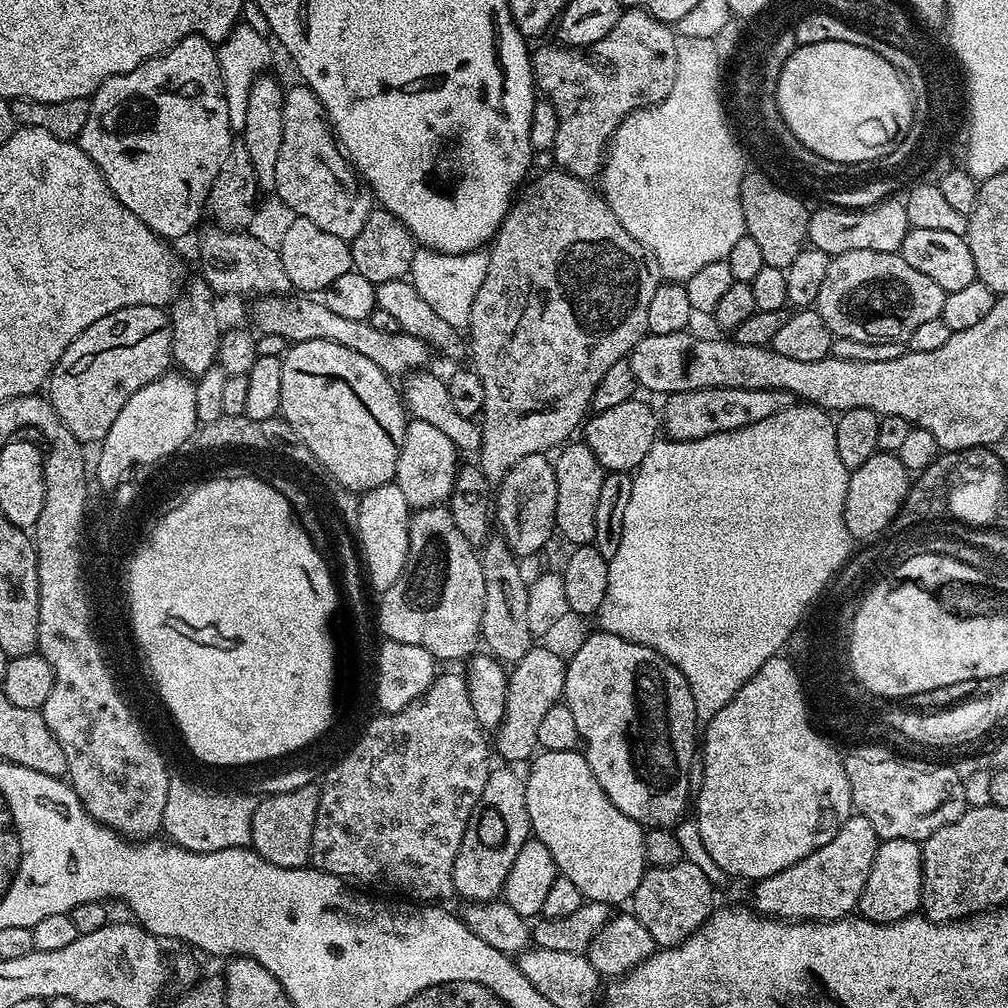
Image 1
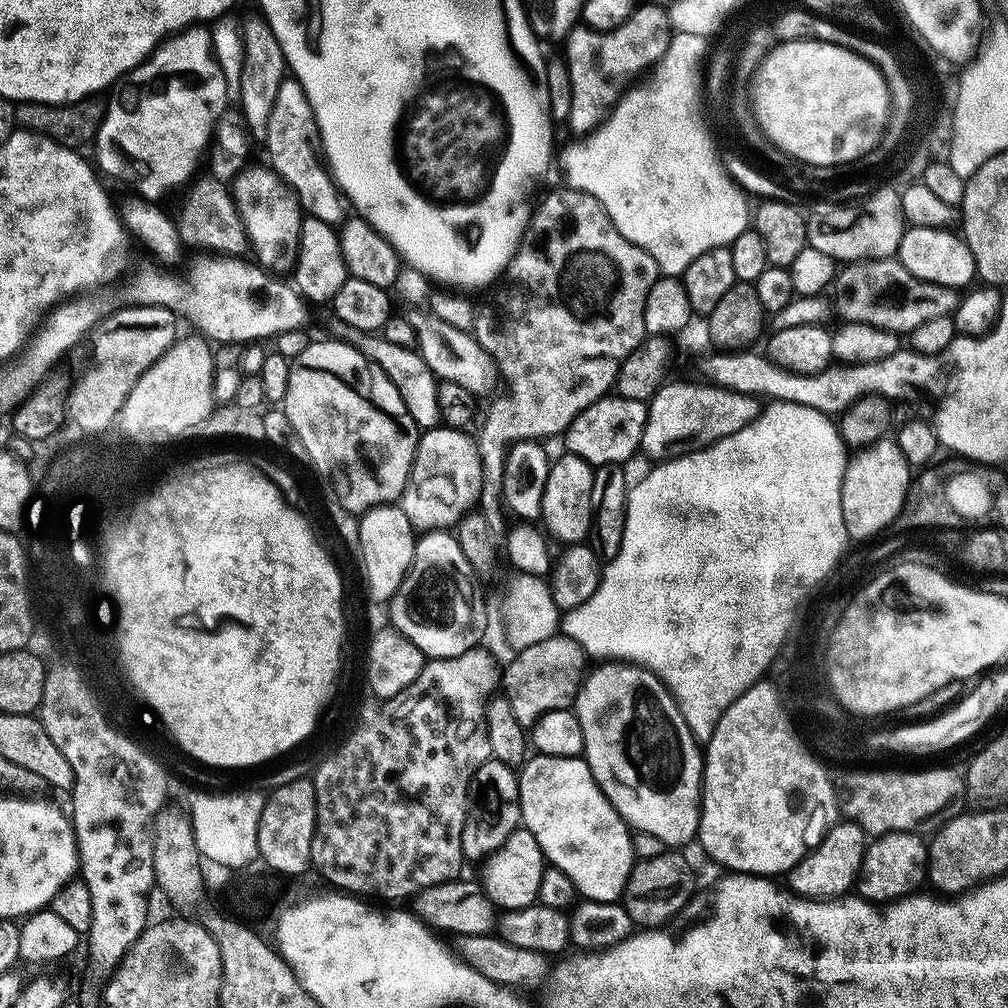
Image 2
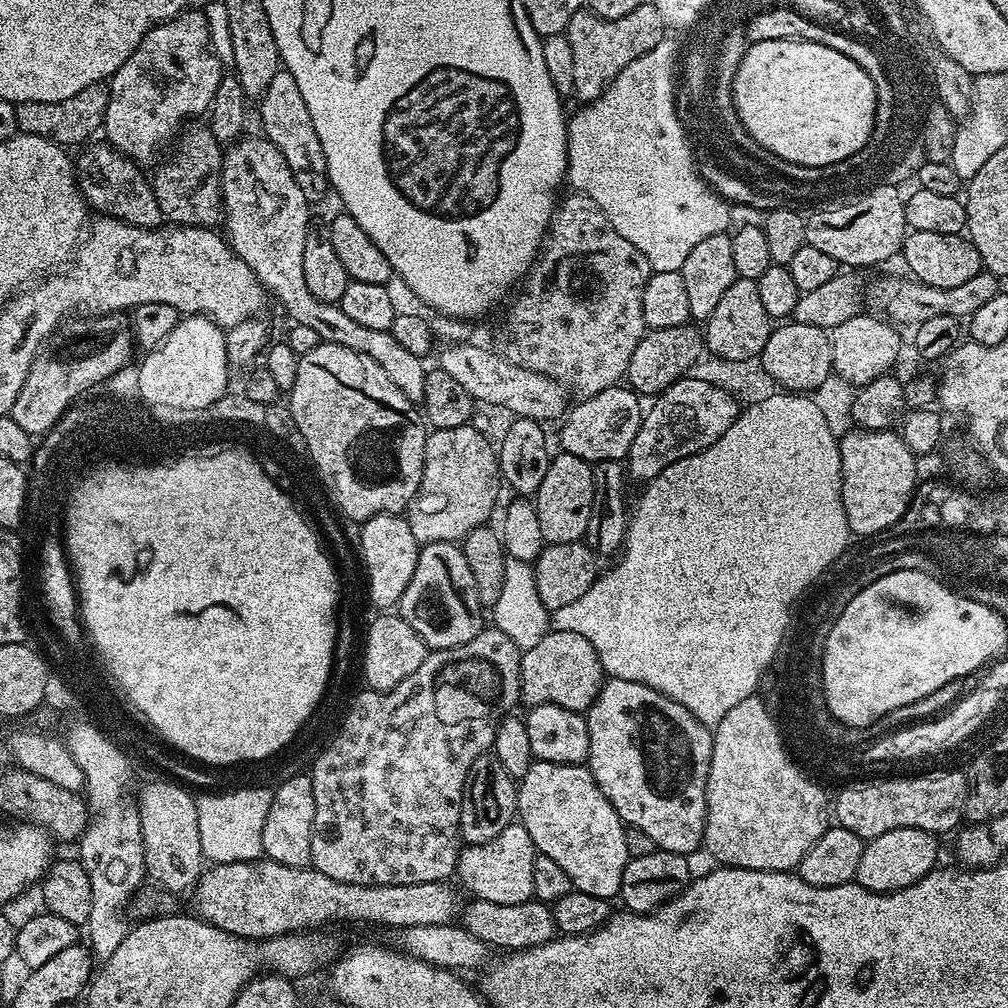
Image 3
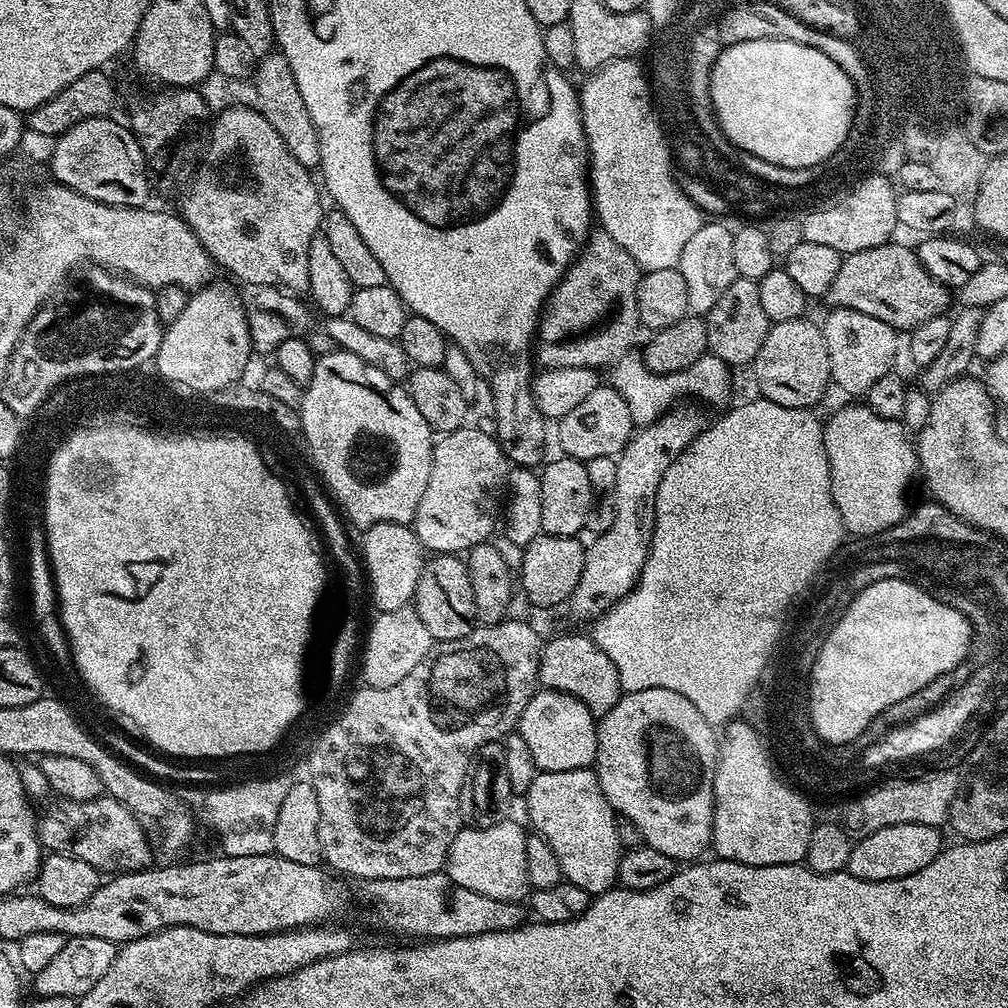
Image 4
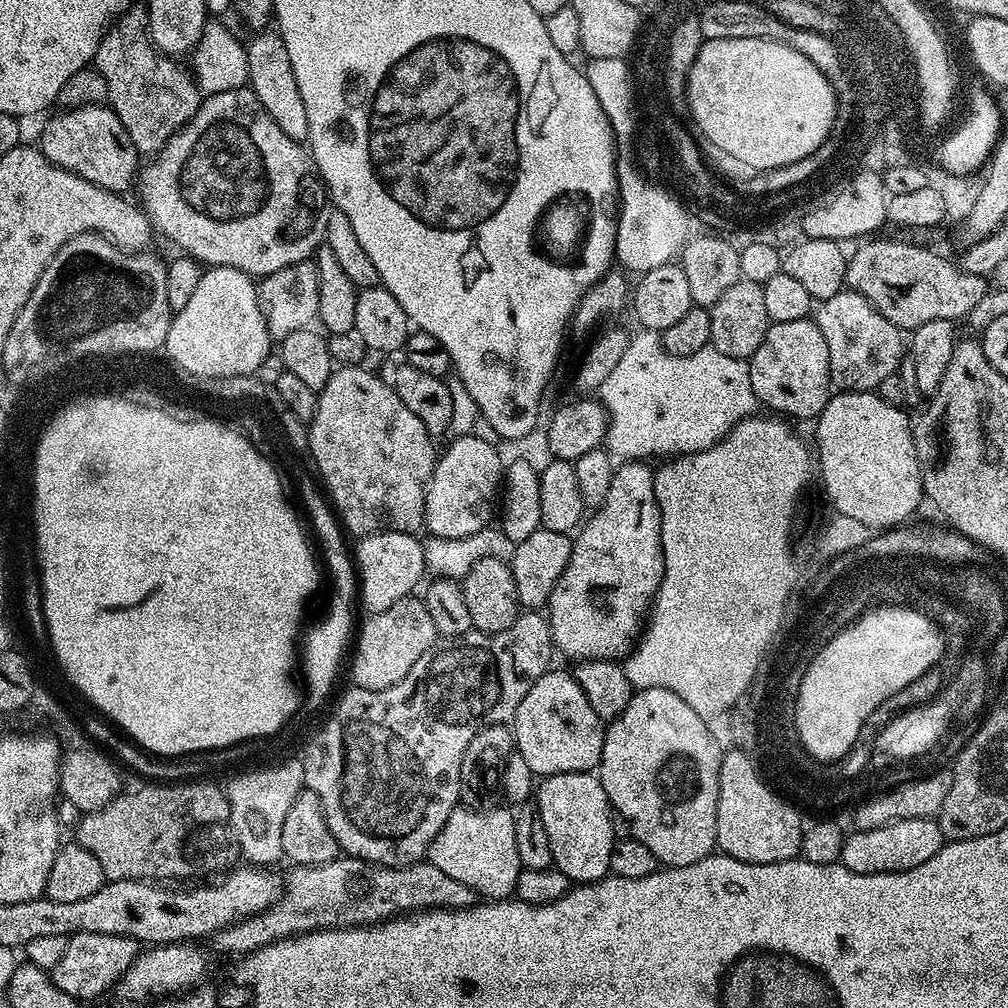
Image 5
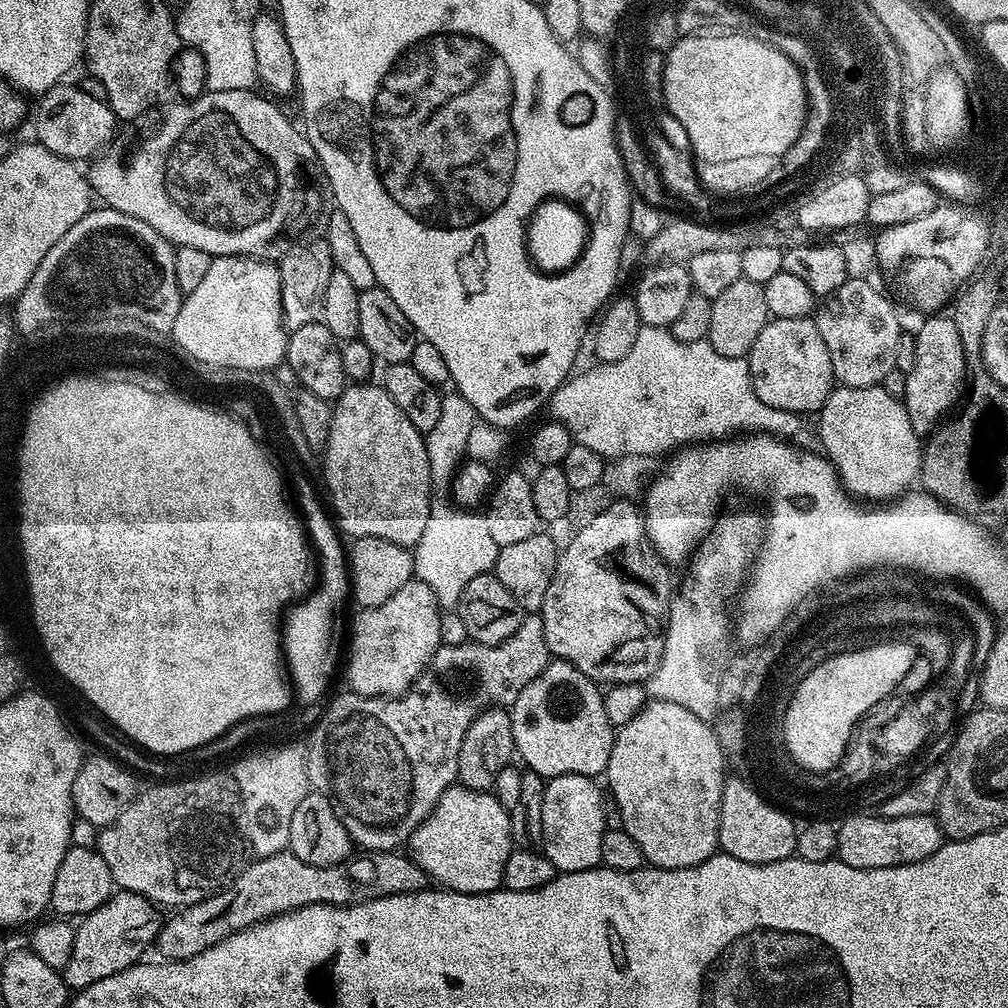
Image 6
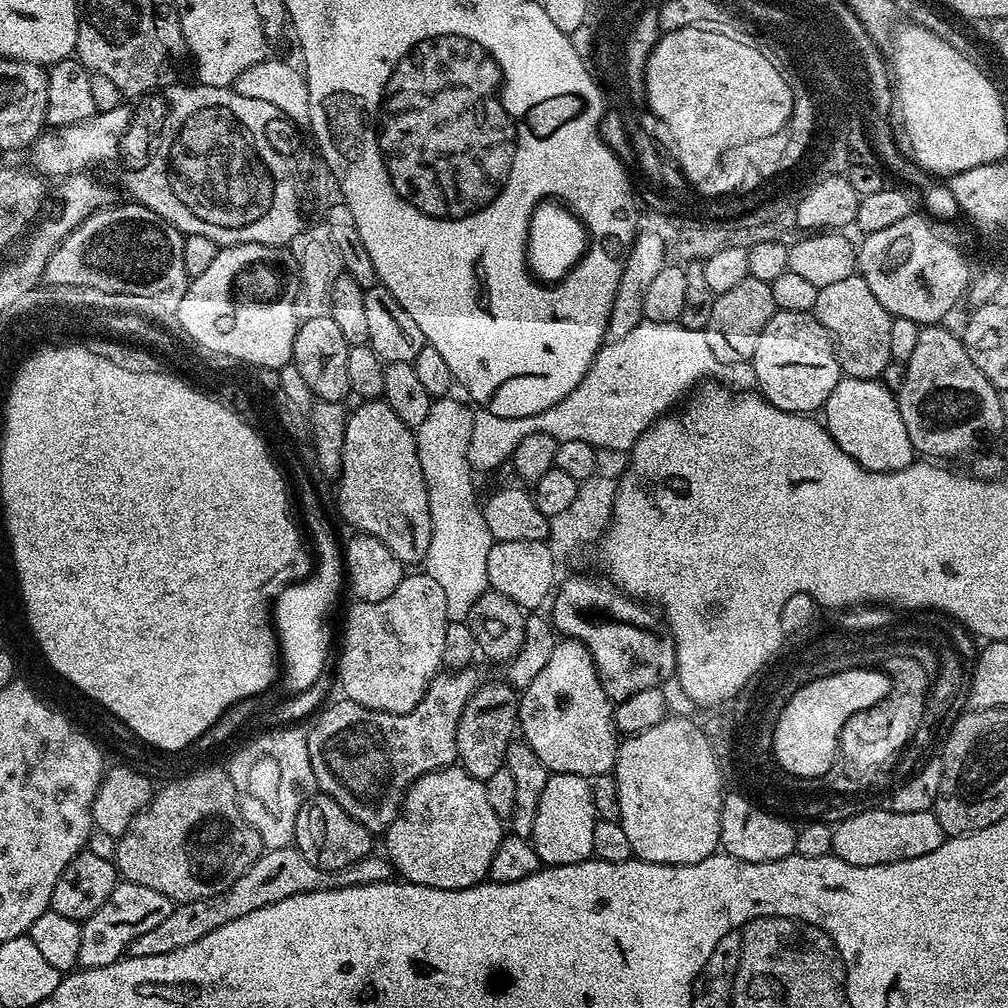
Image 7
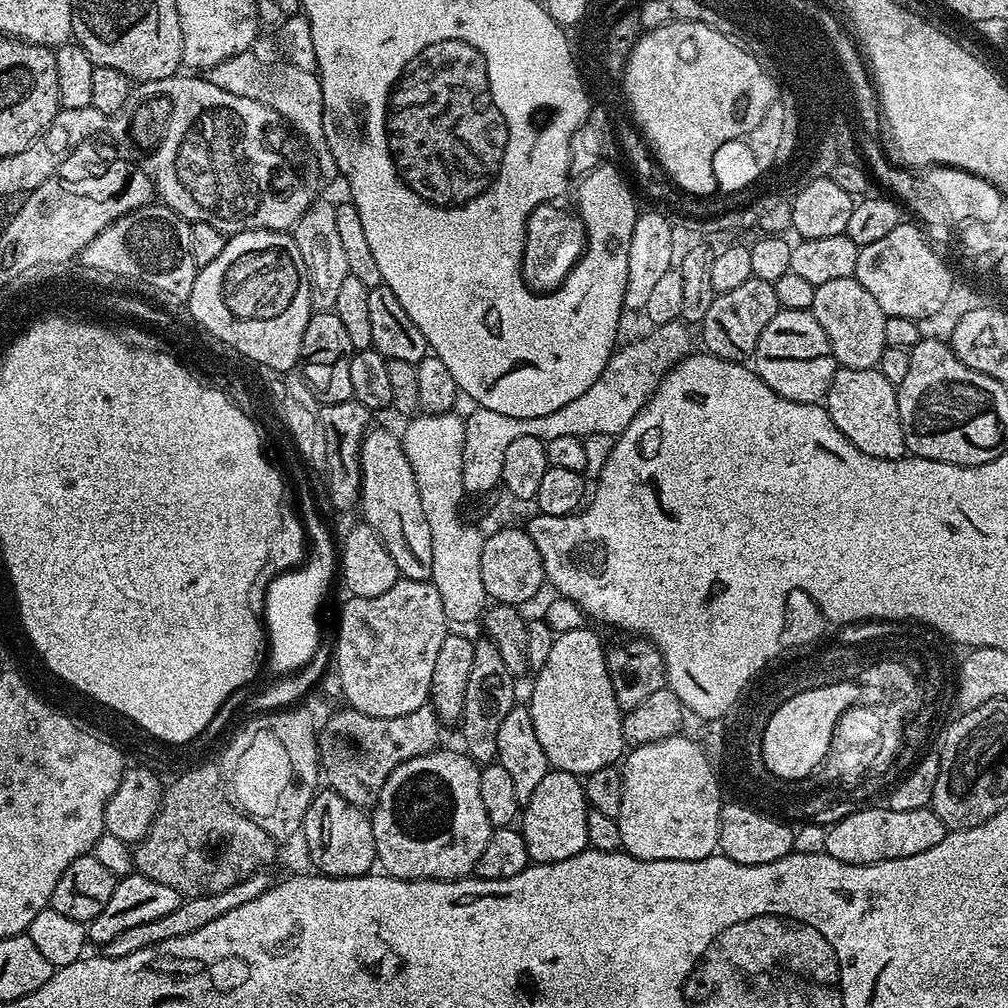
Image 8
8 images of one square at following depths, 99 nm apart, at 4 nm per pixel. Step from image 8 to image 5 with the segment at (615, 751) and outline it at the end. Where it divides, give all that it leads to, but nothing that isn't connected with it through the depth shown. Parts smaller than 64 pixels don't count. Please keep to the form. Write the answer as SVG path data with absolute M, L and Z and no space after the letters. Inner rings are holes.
M556 671L542 674L542 678L526 690L526 698L518 702L516 715L510 721L515 751L526 758L530 770L540 778L599 769L604 745L605 721L594 712L571 671Z

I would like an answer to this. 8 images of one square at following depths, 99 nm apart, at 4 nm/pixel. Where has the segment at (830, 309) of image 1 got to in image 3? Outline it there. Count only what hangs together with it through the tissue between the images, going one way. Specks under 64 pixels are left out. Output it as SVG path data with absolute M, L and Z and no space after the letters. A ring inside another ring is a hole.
M978 270L974 278L969 278L967 282L962 282L962 286L950 286L949 288L939 288L922 284L915 278L903 280L900 276L884 276L881 280L876 280L872 288L866 292L866 300L872 303L871 311L879 314L883 319L893 325L909 324L915 326L926 322L926 318L938 318L938 314L946 314L957 318L967 318L978 310L987 299L996 296L1001 291L1002 284L997 277L987 270Z

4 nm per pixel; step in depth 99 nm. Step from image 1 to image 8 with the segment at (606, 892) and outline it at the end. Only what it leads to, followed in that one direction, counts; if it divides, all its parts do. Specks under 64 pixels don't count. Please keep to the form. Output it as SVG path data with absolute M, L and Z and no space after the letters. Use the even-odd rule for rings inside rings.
M548 771L546 778L542 778L542 782L538 782L534 794L530 794L530 798L523 801L522 804L522 819L519 821L518 827L520 833L524 835L529 861L538 864L553 864L585 851L588 848L588 839L586 838L584 815L587 814L588 809L589 803L584 797L584 785L577 777L570 772Z

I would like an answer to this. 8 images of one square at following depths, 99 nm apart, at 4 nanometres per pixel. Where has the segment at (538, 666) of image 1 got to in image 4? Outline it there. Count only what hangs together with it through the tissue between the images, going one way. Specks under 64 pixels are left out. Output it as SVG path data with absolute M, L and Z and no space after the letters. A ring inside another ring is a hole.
M568 632L553 640L545 639L540 649L539 683L544 688L553 688L556 692L565 692L578 698L597 718L609 713L622 695L618 666L614 666L614 662L602 654L600 647L588 634L575 636Z

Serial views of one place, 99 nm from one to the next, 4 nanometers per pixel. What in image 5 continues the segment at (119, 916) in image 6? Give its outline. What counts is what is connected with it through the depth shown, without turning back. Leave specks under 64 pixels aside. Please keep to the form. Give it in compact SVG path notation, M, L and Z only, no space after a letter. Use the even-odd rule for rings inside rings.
M79 932L76 936L68 937L68 945L66 946L66 954L62 954L62 962L58 962L58 966L54 966L50 970L50 975L54 986L58 986L58 990L66 990L66 994L70 994L77 1002L84 1000L96 1000L104 991L115 989L122 977L126 974L126 970L130 970L130 966L134 962L134 958L140 955L142 951L141 945L134 938L129 936L119 936L118 934L86 934Z

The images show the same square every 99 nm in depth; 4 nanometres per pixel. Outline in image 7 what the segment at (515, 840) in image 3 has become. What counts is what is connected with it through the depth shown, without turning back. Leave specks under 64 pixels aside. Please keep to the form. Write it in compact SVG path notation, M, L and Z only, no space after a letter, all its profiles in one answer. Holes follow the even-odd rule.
M449 766L408 785L396 816L383 833L383 851L409 884L446 890L473 888L488 880L494 850L505 834L505 825L486 799L484 781L475 780L465 768Z

